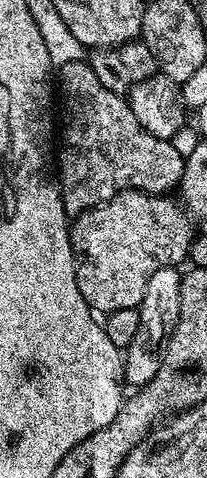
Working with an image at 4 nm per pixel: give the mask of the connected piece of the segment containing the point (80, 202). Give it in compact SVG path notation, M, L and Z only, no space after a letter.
M88 61L60 66L59 114L65 117L65 131L59 134L55 166L59 171L63 208L70 219L124 190L165 196L172 186L180 187L186 155L175 152L170 139L151 136L135 120L128 101L104 86Z

